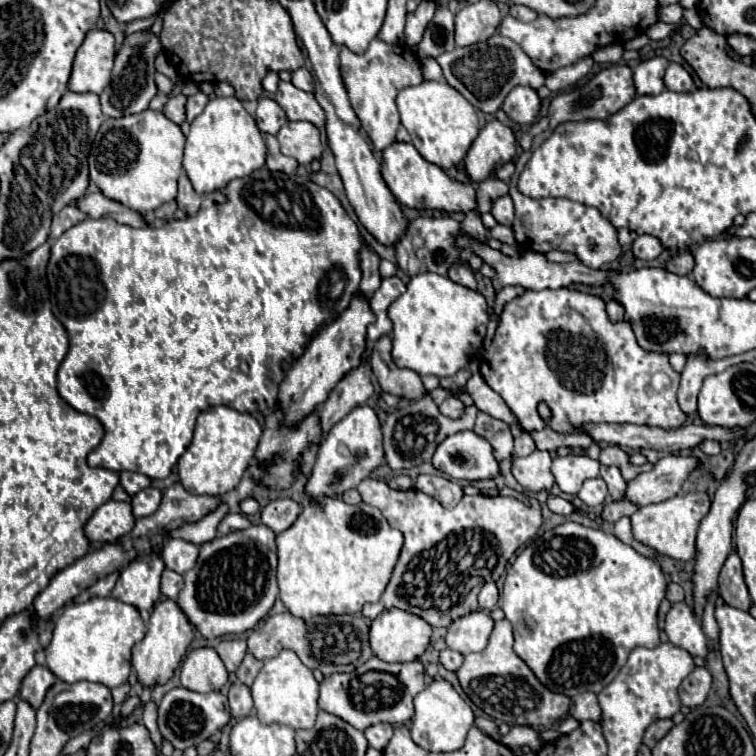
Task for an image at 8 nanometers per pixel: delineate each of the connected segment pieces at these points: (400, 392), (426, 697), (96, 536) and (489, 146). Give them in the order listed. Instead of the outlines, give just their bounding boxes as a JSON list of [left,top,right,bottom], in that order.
[[371,337,449,405],[411,681,473,753],[85,499,135,543],[465,119,517,181]]

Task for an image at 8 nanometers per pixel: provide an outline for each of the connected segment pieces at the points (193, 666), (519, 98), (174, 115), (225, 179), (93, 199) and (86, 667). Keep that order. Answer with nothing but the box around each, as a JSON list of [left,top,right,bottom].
[[181,647,227,691],[503,85,541,123],[163,95,187,123],[183,97,267,195],[77,191,147,227],[45,597,145,689]]

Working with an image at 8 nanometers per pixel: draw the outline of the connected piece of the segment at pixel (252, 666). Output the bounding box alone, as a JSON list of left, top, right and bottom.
[237,653,263,685]

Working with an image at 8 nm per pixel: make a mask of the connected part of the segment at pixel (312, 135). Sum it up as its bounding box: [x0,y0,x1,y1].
[277,121,323,165]

